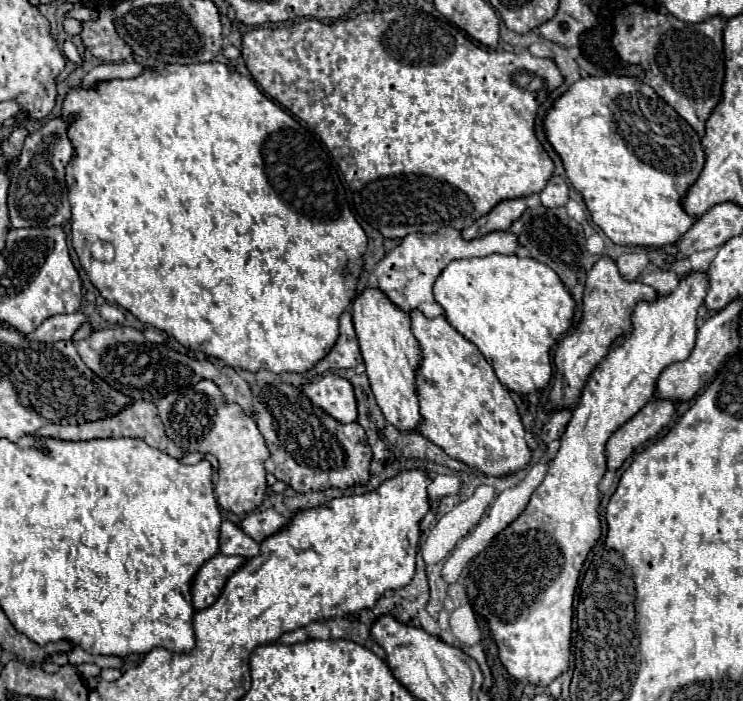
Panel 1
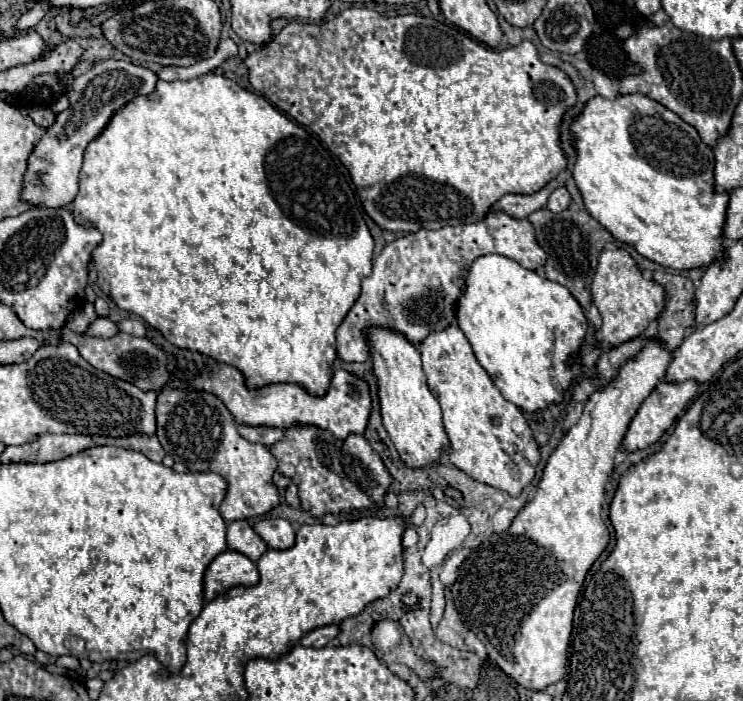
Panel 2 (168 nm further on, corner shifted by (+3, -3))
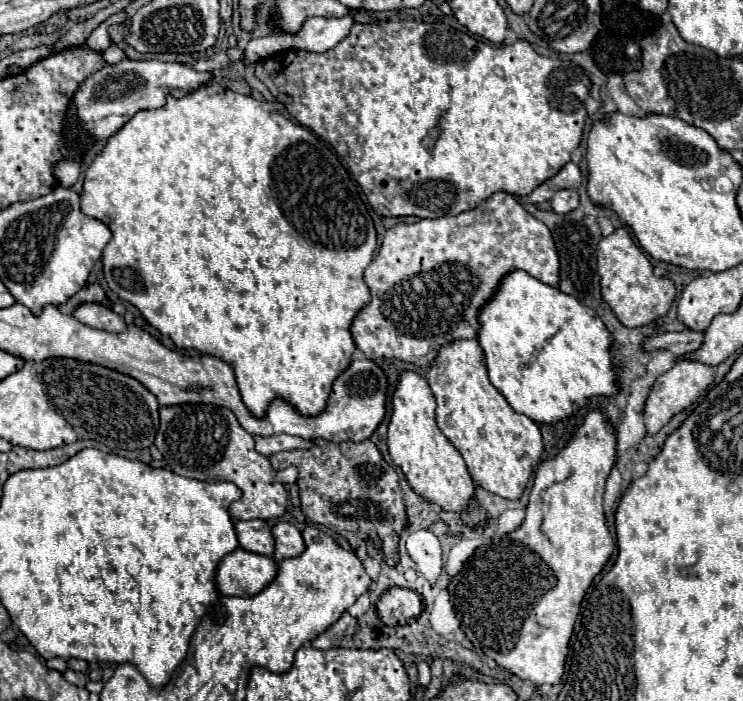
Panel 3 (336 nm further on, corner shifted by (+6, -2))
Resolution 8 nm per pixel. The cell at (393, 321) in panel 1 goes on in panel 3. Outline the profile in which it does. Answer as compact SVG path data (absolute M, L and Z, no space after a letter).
M404 369L398 377L396 391L392 395L392 417L388 425L388 451L392 461L402 469L410 487L440 505L446 511L462 511L474 493L474 481L466 469L462 455L444 437L434 417L436 401L428 387L428 381L412 371Z

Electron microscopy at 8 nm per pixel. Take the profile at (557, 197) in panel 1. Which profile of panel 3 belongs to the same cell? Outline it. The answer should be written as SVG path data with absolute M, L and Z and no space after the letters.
M562 189L562 191L556 191L556 195L550 199L552 203L552 209L560 215L564 213L570 213L578 207L578 193L574 189Z

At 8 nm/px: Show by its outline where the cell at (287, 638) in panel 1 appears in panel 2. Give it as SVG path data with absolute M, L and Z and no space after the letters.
M323 626L323 628L315 628L313 632L309 632L307 636L303 636L303 640L299 642L301 646L313 646L313 648L323 648L327 646L337 634L339 634L339 626Z

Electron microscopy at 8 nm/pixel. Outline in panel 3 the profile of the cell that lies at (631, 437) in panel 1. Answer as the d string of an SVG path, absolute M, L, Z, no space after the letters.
M678 359L670 371L662 373L654 381L654 387L646 399L646 407L644 407L646 433L656 435L676 413L682 413L686 407L690 407L712 381L714 381L714 369L712 367L708 367L704 363L688 361L688 359Z

